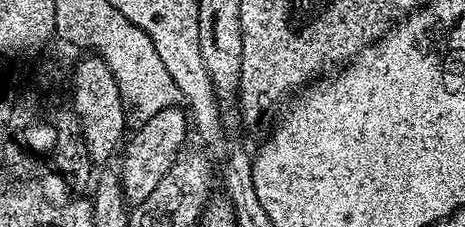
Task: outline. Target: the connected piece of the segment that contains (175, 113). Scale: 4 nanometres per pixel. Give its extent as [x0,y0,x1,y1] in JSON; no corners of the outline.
[118,106,190,204]

